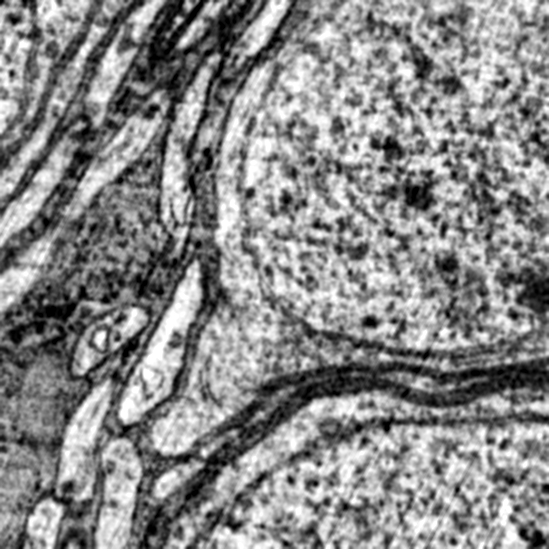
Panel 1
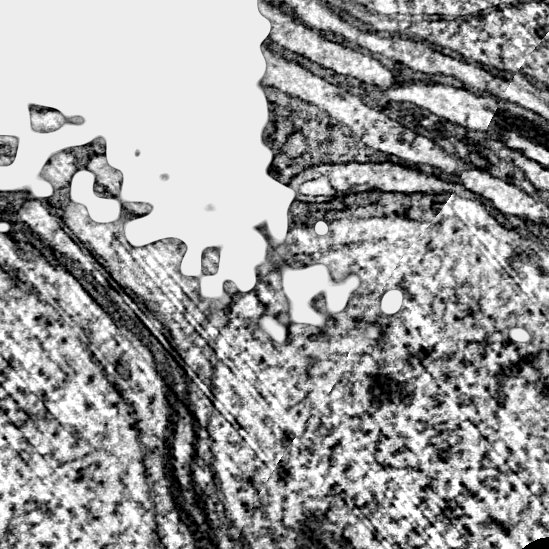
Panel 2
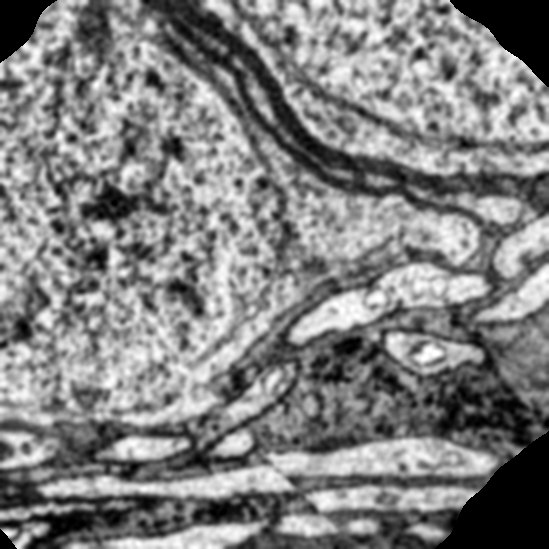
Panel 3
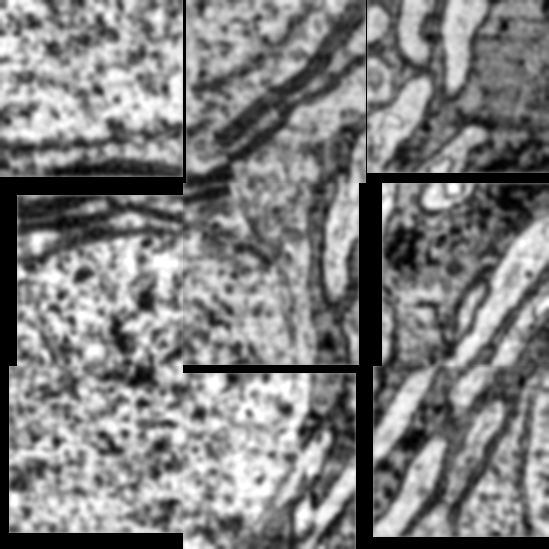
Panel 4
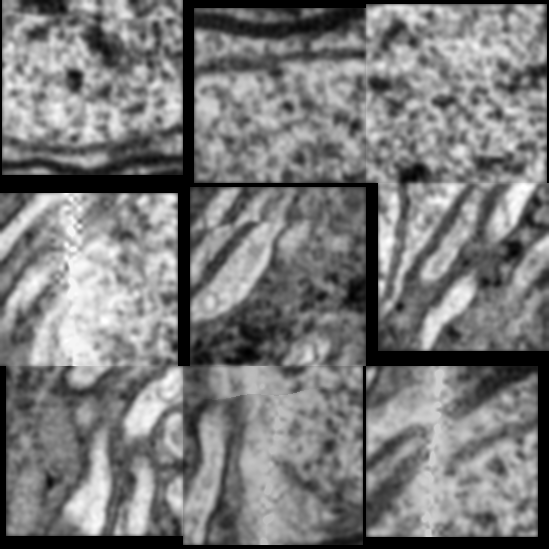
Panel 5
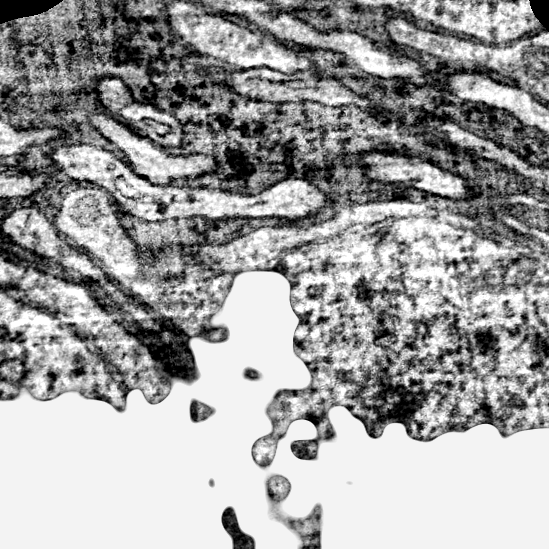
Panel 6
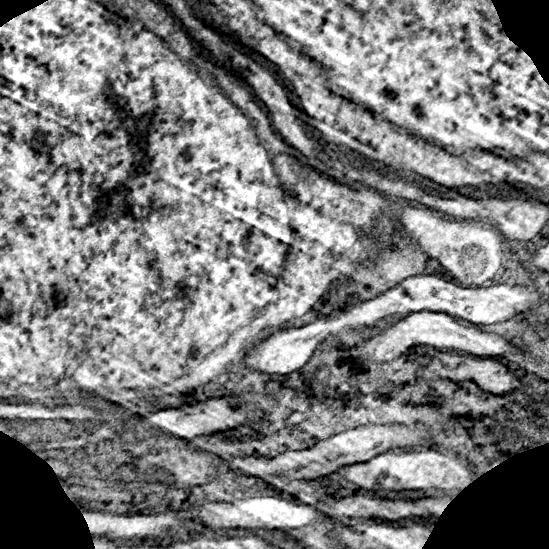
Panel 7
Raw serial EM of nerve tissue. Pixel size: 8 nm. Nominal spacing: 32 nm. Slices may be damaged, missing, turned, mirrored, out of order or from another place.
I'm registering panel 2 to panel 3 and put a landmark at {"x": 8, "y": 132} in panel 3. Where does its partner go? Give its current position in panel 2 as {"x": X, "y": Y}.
{"x": 434, "y": 505}

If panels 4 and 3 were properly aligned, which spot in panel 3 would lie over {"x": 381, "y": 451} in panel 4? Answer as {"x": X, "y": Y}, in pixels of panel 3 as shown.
{"x": 188, "y": 493}

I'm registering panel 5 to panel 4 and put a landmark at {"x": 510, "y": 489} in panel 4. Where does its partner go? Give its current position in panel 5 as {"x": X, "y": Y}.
{"x": 415, "y": 199}

